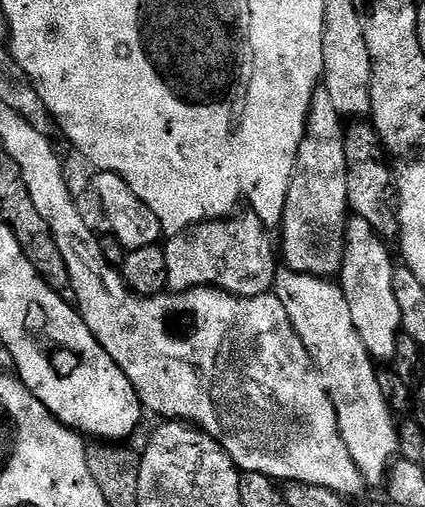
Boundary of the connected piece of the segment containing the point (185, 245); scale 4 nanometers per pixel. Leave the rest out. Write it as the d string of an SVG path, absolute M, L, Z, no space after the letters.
M233 213L226 219L195 223L163 244L168 270L168 287L172 291L189 291L195 287L219 287L232 295L258 297L273 290L278 268L278 247L272 244L269 228L255 213Z

